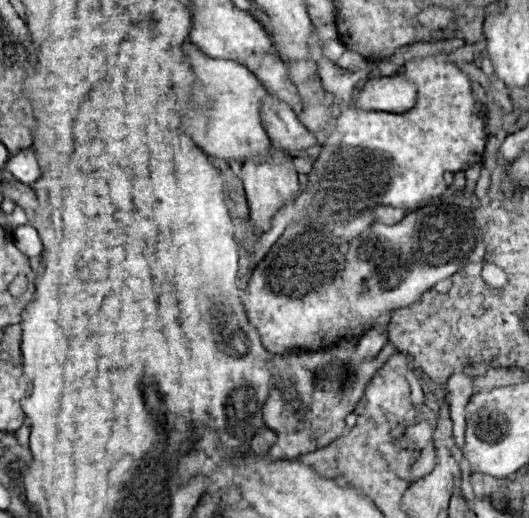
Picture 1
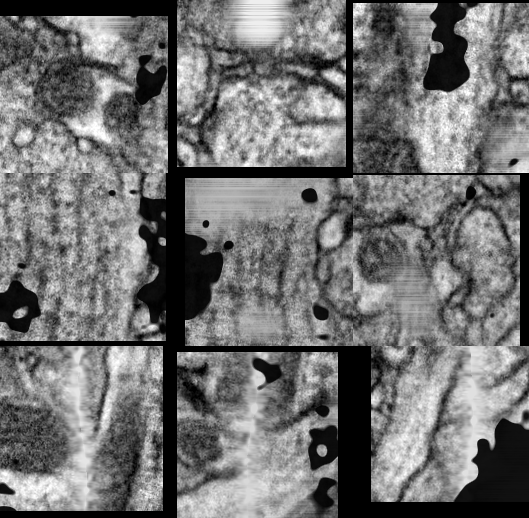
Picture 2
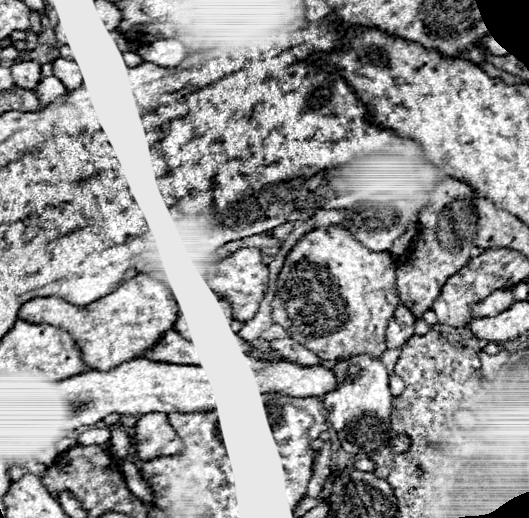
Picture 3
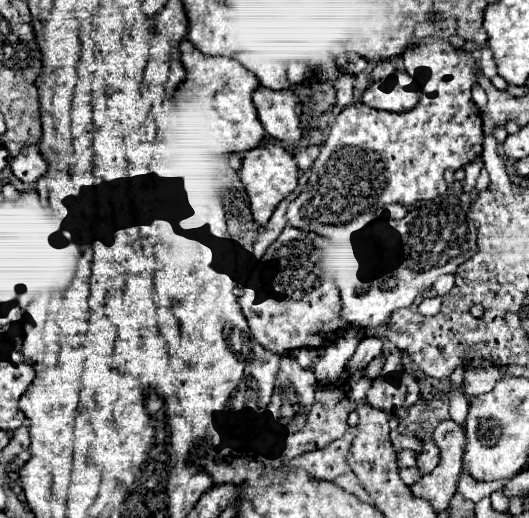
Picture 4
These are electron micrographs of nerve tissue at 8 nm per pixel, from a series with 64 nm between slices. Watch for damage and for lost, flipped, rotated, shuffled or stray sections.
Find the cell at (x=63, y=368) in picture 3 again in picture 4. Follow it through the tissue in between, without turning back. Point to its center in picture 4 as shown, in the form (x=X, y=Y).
(x=216, y=30)

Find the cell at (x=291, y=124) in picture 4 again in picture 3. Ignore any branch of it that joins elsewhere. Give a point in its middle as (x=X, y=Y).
(x=174, y=348)

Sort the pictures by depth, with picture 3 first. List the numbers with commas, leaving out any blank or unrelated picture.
3, 2, 1, 4

